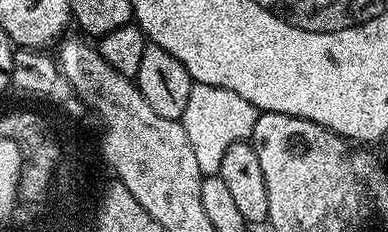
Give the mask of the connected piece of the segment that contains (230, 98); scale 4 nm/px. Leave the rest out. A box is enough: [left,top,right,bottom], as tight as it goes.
[181,84,259,175]

